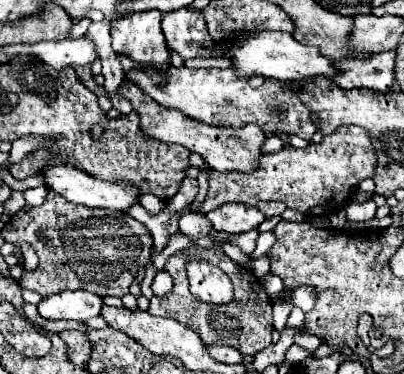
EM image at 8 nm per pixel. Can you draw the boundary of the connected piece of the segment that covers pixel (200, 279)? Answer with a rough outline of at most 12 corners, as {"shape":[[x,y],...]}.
{"shape":[[189,260],[191,292],[201,302],[227,304],[233,284],[207,260]]}

